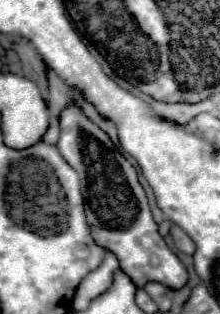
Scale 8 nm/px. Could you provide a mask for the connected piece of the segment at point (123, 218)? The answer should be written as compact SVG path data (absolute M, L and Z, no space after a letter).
M67 104L59 114L59 126L57 148L81 178L87 212L97 220L89 222L95 242L117 256L121 270L135 282L135 286L143 288L147 282L161 282L175 290L183 288L187 270L159 234L135 166L121 154L111 138L85 116L81 106Z

